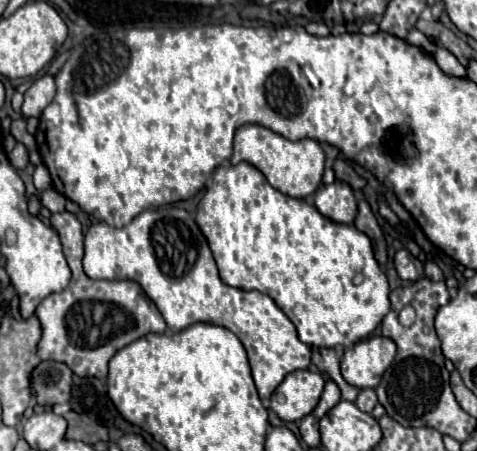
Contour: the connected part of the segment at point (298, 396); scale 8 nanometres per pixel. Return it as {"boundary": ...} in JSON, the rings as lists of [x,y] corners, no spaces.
{"boundary":[[[308,369],[294,371],[294,373],[286,375],[284,381],[272,393],[272,405],[270,407],[278,413],[278,417],[282,421],[300,421],[304,415],[308,415],[308,411],[312,411],[312,407],[316,407],[322,389],[324,389],[324,379],[320,373],[312,373]]]}

